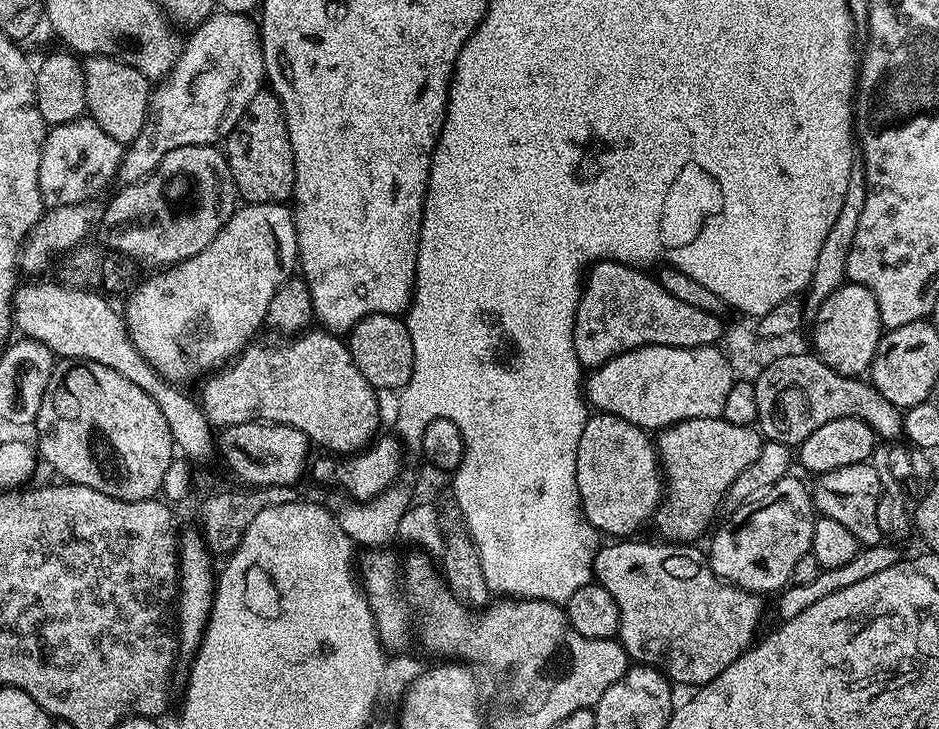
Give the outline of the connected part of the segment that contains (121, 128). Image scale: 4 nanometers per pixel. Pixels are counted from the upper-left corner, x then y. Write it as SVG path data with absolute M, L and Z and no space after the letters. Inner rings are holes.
M89 56L83 61L83 66L87 115L119 144L127 146L133 140L141 139L148 123L150 81L134 70L134 66L126 66L112 56Z

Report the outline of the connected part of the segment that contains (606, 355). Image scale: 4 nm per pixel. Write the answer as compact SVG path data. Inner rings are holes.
M597 260L587 269L574 322L574 350L581 369L600 368L621 352L645 348L651 344L671 348L710 348L721 343L726 324L720 321L721 317L717 313L696 309L682 302L668 293L656 278L651 275L648 277L640 270L631 264L619 264L616 260Z

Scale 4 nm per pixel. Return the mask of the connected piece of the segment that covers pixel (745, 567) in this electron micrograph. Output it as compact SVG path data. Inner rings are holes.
M795 475L783 476L774 486L766 486L762 490L750 494L746 502L742 502L736 508L731 509L728 521L717 530L713 531L712 549L708 552L706 563L712 569L715 576L735 584L737 588L745 588L748 592L776 594L781 591L793 579L792 571L800 564L803 556L807 557L812 551L812 539L814 538L814 526L818 519L818 513L812 502L812 493L800 480L795 480Z

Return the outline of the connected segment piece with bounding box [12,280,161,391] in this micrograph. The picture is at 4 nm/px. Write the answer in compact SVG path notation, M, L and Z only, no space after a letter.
M54 280L21 283L12 299L13 325L23 337L41 342L57 357L96 361L110 366L139 389L156 390L156 380L161 376L133 346L121 315L106 299L97 291L71 289Z

